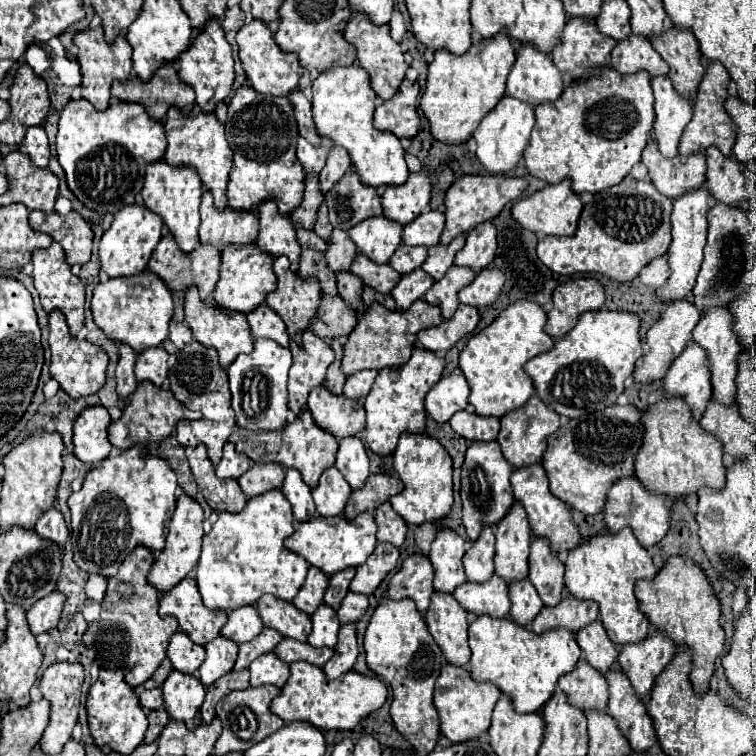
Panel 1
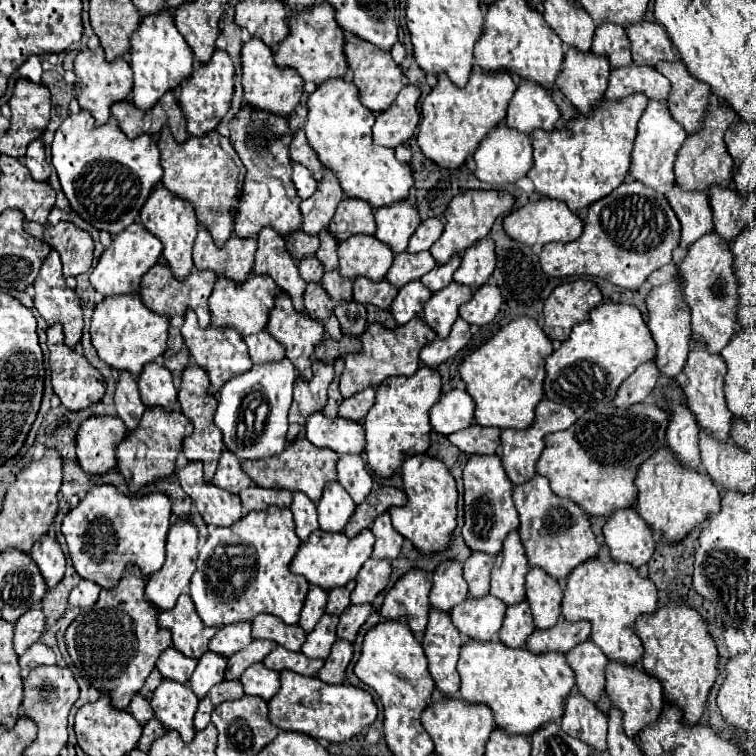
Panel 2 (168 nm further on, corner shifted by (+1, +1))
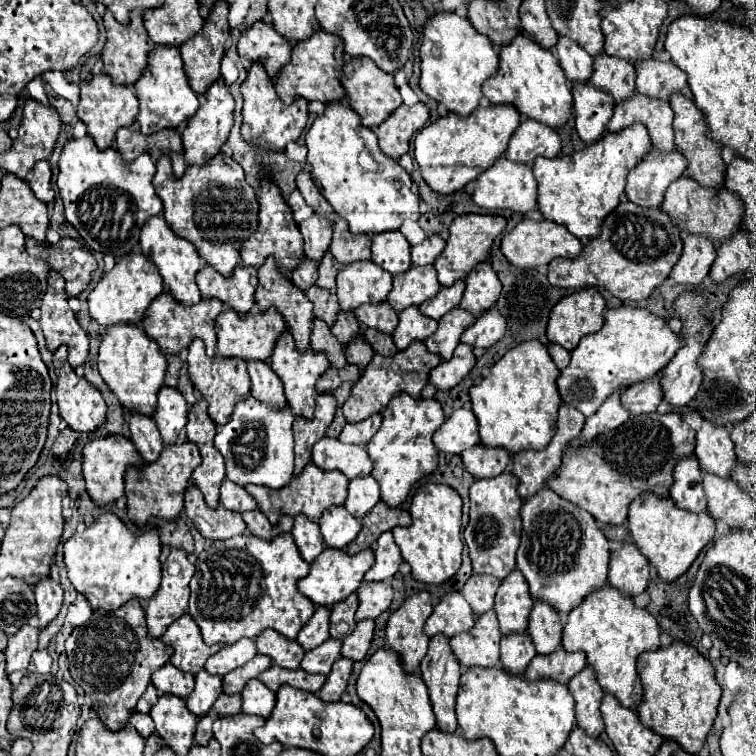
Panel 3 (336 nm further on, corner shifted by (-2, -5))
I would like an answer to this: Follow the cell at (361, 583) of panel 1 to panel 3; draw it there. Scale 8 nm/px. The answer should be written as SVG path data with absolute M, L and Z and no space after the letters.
M364 581L358 589L358 611L356 619L376 619L380 613L384 613L392 603L392 587L386 581Z

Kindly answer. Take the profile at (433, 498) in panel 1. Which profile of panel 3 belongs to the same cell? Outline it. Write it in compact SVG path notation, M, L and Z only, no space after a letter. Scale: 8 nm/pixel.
M424 483L418 487L410 505L412 525L394 527L392 535L398 543L404 561L410 563L412 575L424 583L444 583L460 567L462 559L462 499L456 489L444 483Z

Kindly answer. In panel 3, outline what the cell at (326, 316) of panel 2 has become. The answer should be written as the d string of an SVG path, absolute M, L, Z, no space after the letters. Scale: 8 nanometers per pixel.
M314 317L314 327L312 327L312 339L310 339L310 345L314 347L314 351L324 351L330 359L330 365L334 367L344 367L346 365L346 357L344 357L344 343L340 343L328 323L324 323L322 319Z

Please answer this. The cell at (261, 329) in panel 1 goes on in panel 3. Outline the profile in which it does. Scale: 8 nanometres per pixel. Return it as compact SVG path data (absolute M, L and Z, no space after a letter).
M248 361L248 373L252 379L252 393L264 401L272 403L274 407L284 405L284 383L282 379L274 373L268 361Z

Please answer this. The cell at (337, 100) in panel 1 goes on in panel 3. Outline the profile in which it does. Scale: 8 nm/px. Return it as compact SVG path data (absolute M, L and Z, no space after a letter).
M328 103L306 133L306 147L316 185L332 209L348 221L352 233L396 231L406 219L418 221L418 195L410 191L410 175L398 161L380 151L374 131L362 125L360 115L350 105Z

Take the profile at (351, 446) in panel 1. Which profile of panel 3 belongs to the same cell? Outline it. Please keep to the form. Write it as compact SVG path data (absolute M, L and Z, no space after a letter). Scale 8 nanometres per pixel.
M364 475L360 479L350 479L348 499L346 499L344 507L356 519L362 519L378 501L380 501L380 489L372 475Z

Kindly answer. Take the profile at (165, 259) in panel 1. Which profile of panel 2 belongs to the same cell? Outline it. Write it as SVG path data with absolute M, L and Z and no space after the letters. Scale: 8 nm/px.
M157 263L157 265L143 277L139 297L141 297L141 301L145 303L145 307L149 307L153 313L165 315L167 319L171 319L173 315L183 317L187 309L193 309L193 311L197 313L197 319L199 319L201 329L207 329L209 323L211 323L211 315L209 315L209 309L207 309L207 299L209 299L209 295L213 293L215 281L217 281L217 275L215 275L215 273L199 271L199 269L193 269L185 281L177 281L177 279L171 275L169 265Z

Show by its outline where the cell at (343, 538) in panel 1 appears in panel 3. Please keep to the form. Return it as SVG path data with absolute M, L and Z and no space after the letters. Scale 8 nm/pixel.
M326 547L312 563L310 563L310 573L298 581L298 591L306 595L314 605L324 605L332 607L338 601L344 601L350 593L354 593L362 579L364 573L372 567L374 563L374 551L372 549L362 549L356 555L348 555L344 549L332 549Z

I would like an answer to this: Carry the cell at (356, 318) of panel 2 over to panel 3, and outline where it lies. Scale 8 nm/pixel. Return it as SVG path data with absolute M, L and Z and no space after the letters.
M362 335L358 339L354 337L348 343L348 347L346 347L346 359L348 359L348 363L358 365L360 369L364 369L370 363L372 355L374 355L374 351L370 349L370 343L366 343L366 339Z

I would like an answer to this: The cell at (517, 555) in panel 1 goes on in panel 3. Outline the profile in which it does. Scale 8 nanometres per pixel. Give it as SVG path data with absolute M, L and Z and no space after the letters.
M512 569L506 579L502 579L494 611L498 613L502 635L520 633L528 627L528 615L532 611L532 595L528 591L528 583L520 569Z

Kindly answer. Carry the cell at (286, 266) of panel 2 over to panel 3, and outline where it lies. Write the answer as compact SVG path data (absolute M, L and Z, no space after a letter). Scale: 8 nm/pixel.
M268 257L258 269L256 303L260 309L268 309L270 305L278 307L296 339L296 345L300 345L300 351L308 349L314 319L312 303L302 289L298 289L284 273L280 273L274 257Z

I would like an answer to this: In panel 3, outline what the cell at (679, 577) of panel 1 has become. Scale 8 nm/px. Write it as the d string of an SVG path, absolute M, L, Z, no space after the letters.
M676 641L666 649L644 651L638 657L638 671L644 687L638 715L642 723L664 739L672 739L688 753L700 753L714 723L722 687L716 681L714 665L690 643Z

